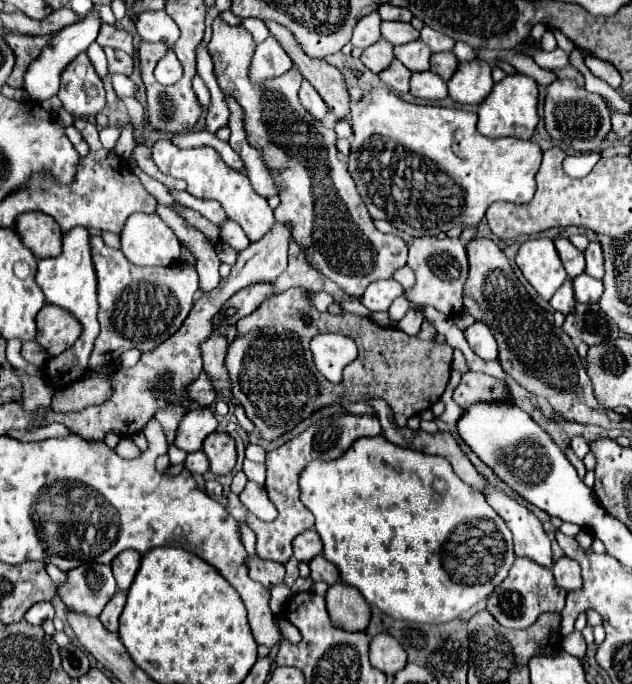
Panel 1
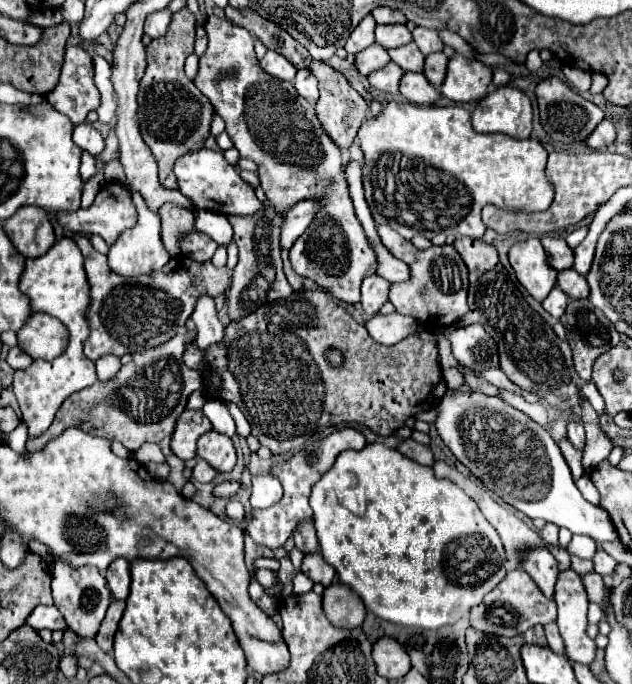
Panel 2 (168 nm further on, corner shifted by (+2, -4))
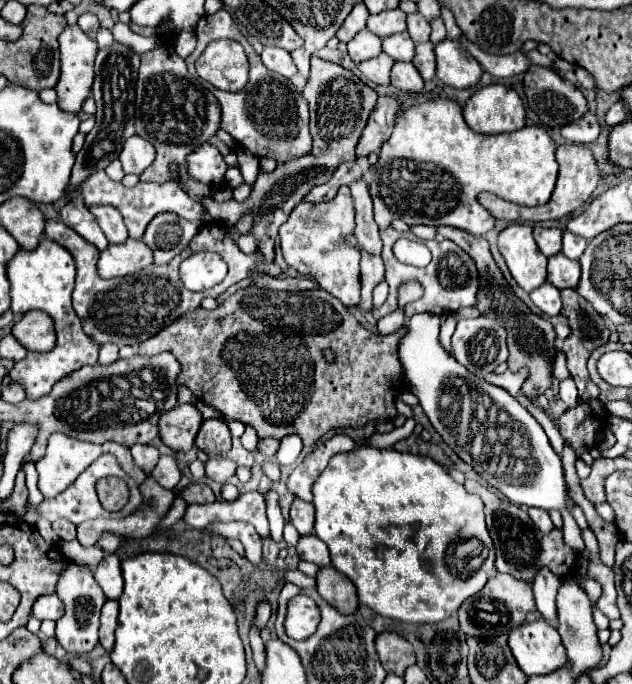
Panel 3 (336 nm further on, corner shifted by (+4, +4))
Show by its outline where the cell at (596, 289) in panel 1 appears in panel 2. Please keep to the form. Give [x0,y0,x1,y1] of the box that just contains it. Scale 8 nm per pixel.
[556,269,590,299]

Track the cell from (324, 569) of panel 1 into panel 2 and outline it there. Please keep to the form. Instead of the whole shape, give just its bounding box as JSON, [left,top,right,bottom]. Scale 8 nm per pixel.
[302,551,336,587]

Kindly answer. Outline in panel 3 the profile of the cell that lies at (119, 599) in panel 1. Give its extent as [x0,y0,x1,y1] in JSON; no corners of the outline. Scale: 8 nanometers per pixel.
[100,599,118,649]

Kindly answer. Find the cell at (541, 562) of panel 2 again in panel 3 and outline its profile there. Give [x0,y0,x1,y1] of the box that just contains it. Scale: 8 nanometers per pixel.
[532,567,560,621]

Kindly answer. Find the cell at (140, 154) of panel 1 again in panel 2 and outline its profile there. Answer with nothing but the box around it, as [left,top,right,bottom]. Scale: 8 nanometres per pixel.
[158,203,194,257]

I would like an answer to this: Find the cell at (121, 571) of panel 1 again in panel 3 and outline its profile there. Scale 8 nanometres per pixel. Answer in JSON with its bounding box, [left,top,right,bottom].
[94,553,124,599]

